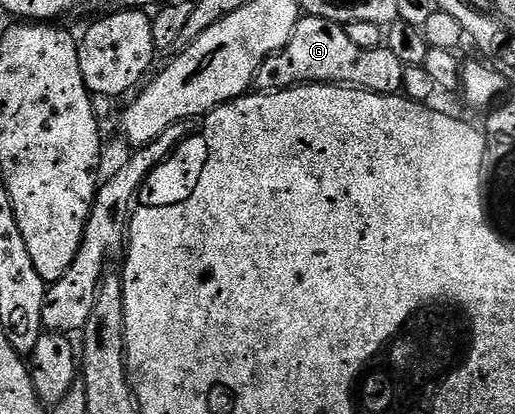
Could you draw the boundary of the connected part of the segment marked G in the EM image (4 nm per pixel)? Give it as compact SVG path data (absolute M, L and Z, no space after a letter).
M302 16L291 40L259 68L255 86L258 91L272 92L302 84L340 84L376 94L396 94L401 90L405 67L388 48L358 48L342 23Z

